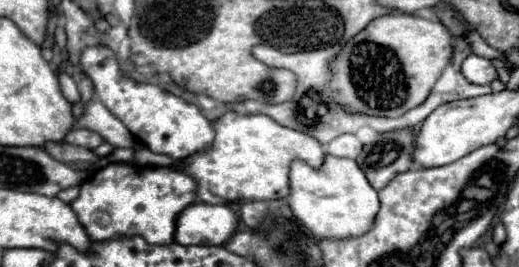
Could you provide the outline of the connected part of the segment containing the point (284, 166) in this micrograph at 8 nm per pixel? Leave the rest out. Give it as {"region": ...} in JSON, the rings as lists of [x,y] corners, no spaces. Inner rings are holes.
{"region":[[[227,112],[225,116],[221,116],[219,120],[213,122],[215,126],[215,142],[209,150],[193,154],[189,158],[185,158],[185,168],[183,172],[189,174],[191,178],[197,180],[197,196],[203,202],[211,202],[217,204],[219,202],[249,202],[249,200],[271,200],[271,198],[287,198],[287,194],[291,192],[291,186],[287,182],[287,174],[291,170],[291,162],[295,162],[295,158],[307,162],[309,166],[323,166],[323,158],[327,156],[321,142],[315,142],[315,138],[311,138],[309,134],[279,126],[275,120],[271,120],[265,114],[253,114],[253,116],[241,116],[237,112]]]}

